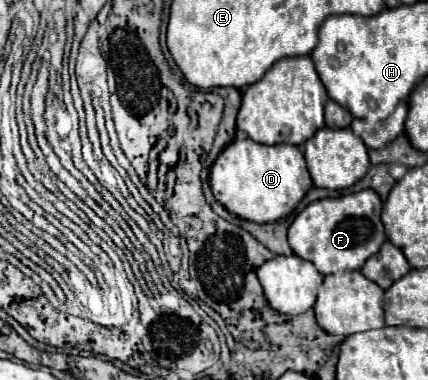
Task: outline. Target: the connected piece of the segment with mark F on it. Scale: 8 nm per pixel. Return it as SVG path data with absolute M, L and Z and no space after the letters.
M373 189L315 201L307 205L289 227L289 245L293 253L311 261L321 275L359 271L383 243L385 227L381 223L381 199Z

